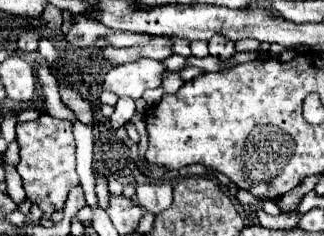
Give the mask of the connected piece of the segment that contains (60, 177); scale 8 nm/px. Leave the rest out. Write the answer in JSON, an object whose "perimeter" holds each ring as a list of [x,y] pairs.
{"perimeter":[[[44,112],[34,122],[18,122],[16,134],[20,144],[18,172],[24,180],[26,198],[38,204],[44,214],[54,214],[56,210],[62,210],[70,188],[80,184],[76,174],[76,144],[72,134],[72,122],[52,118]]]}

